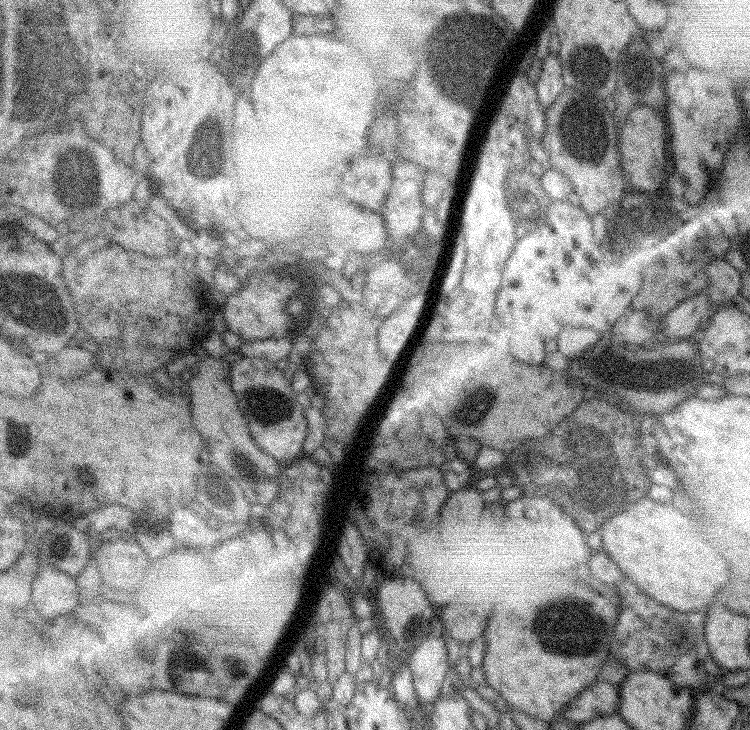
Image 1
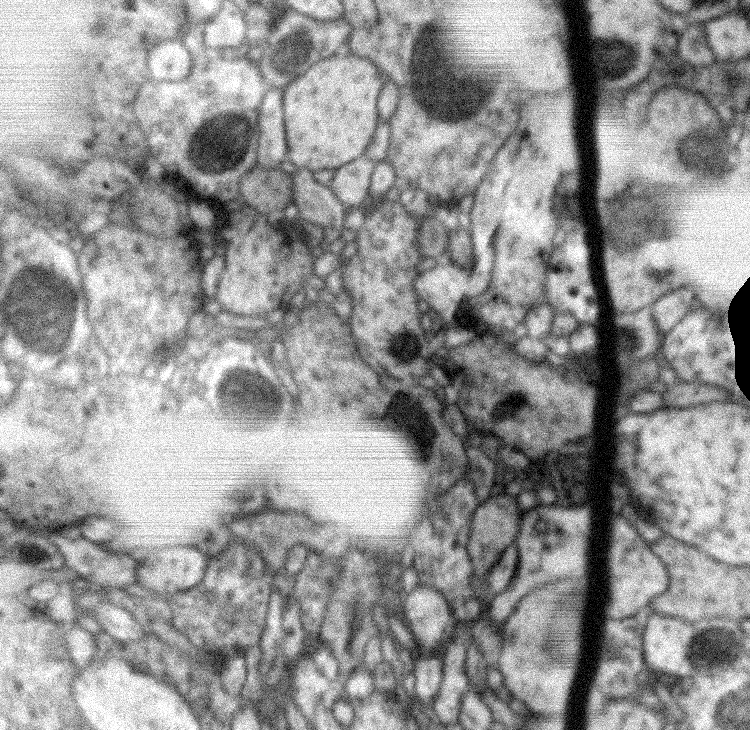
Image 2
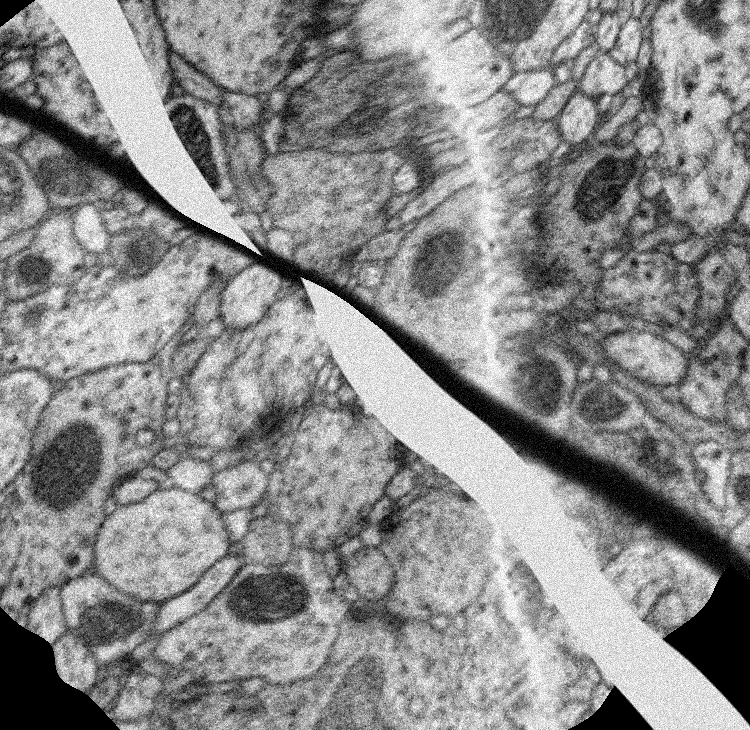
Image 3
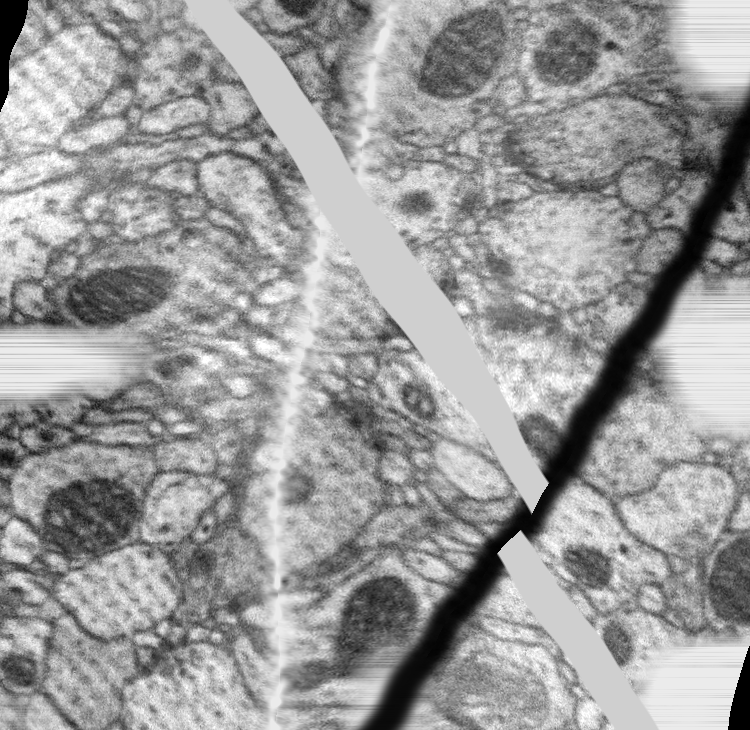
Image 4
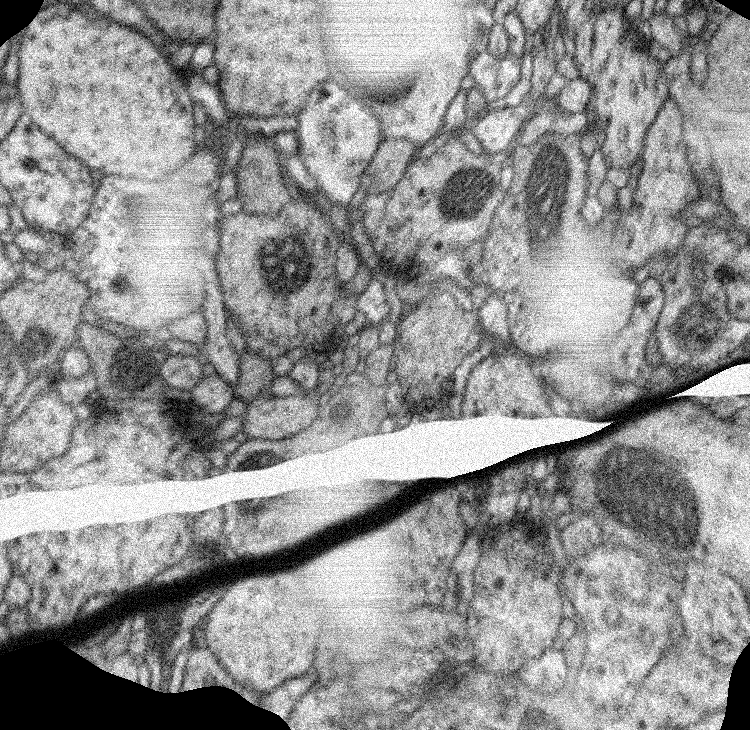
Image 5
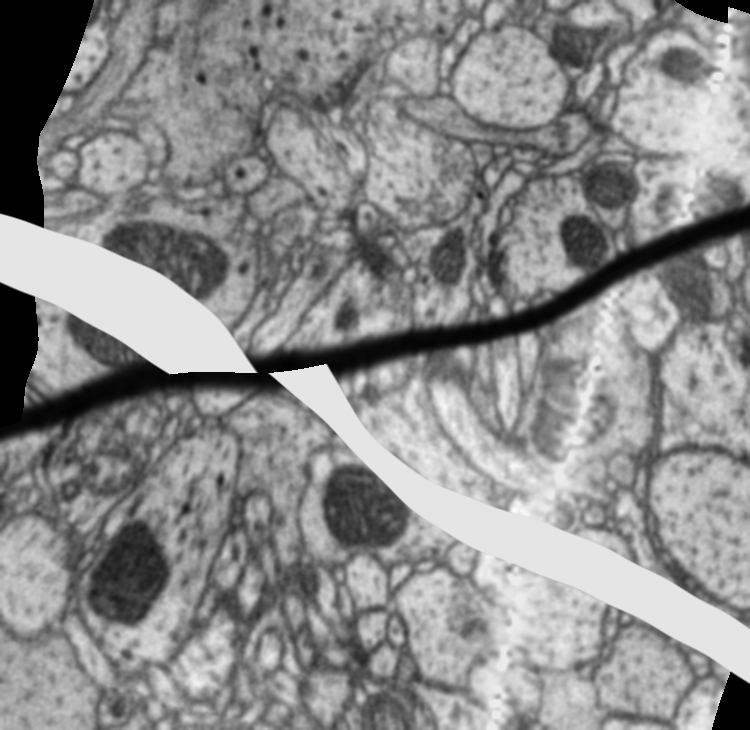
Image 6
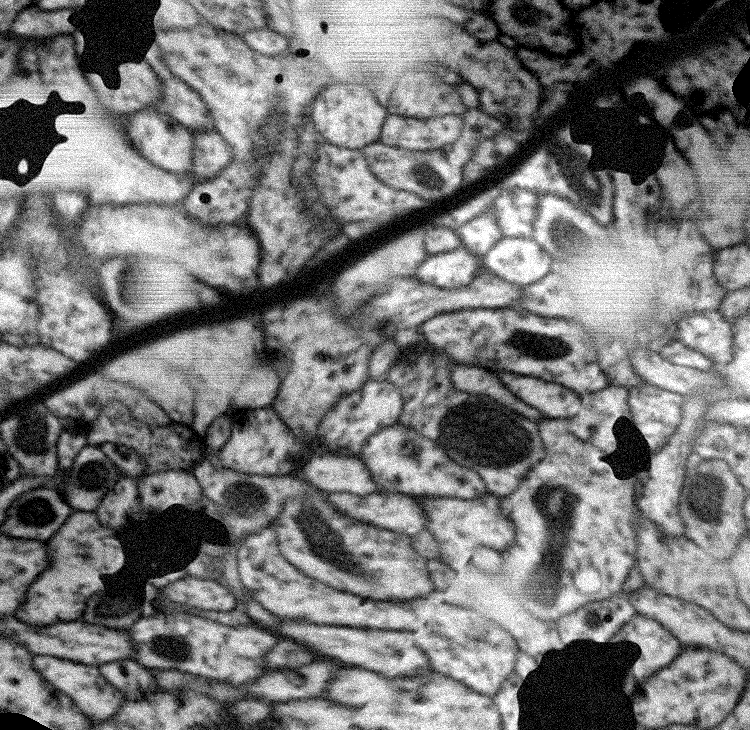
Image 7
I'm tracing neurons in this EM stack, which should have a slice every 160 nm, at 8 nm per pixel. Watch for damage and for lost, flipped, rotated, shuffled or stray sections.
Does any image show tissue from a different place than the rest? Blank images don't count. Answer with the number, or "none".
7

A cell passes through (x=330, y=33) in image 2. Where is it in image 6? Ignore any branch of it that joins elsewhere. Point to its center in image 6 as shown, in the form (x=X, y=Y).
(x=587, y=34)

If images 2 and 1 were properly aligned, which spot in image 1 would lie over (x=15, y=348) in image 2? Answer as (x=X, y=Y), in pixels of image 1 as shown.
(x=18, y=330)

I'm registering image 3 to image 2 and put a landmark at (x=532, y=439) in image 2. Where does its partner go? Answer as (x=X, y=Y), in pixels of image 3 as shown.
(x=375, y=172)

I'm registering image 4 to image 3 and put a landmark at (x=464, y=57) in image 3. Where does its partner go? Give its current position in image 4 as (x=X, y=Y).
(x=154, y=520)

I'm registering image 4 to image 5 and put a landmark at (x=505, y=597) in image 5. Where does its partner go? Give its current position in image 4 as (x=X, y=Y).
(x=600, y=148)

